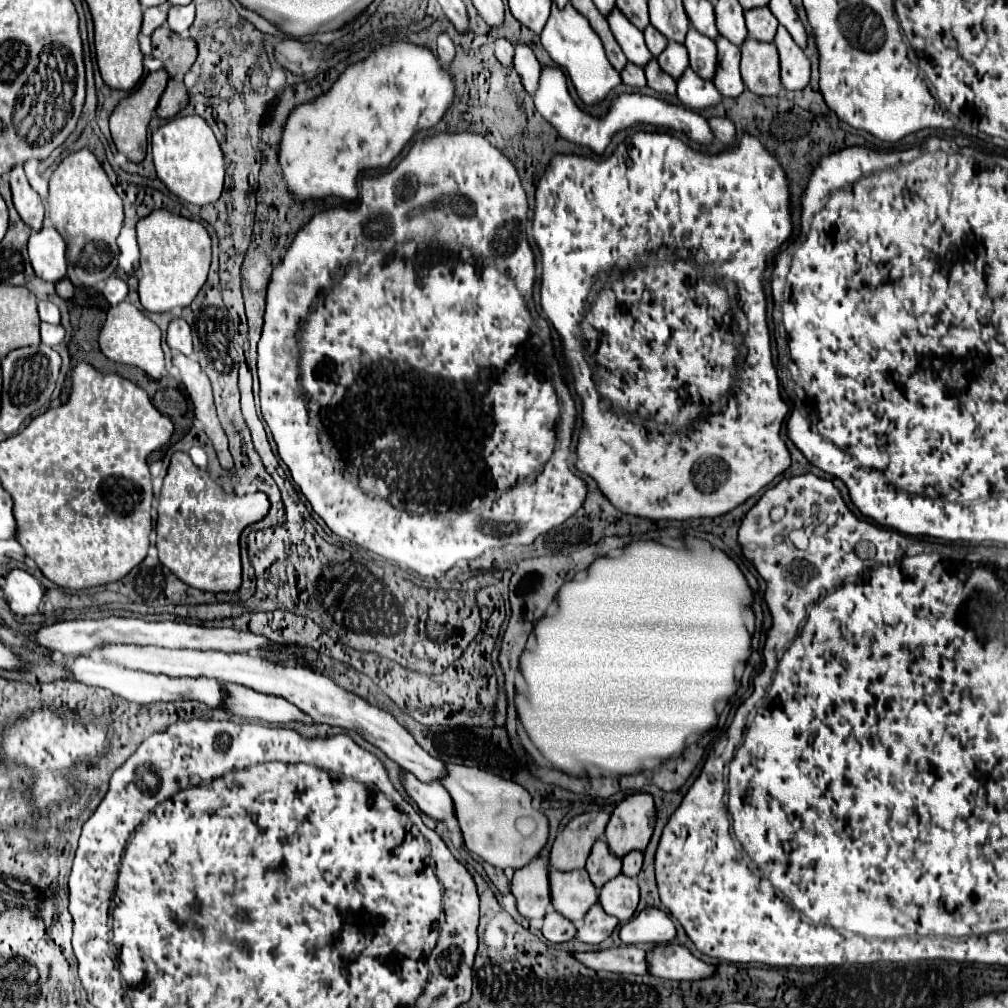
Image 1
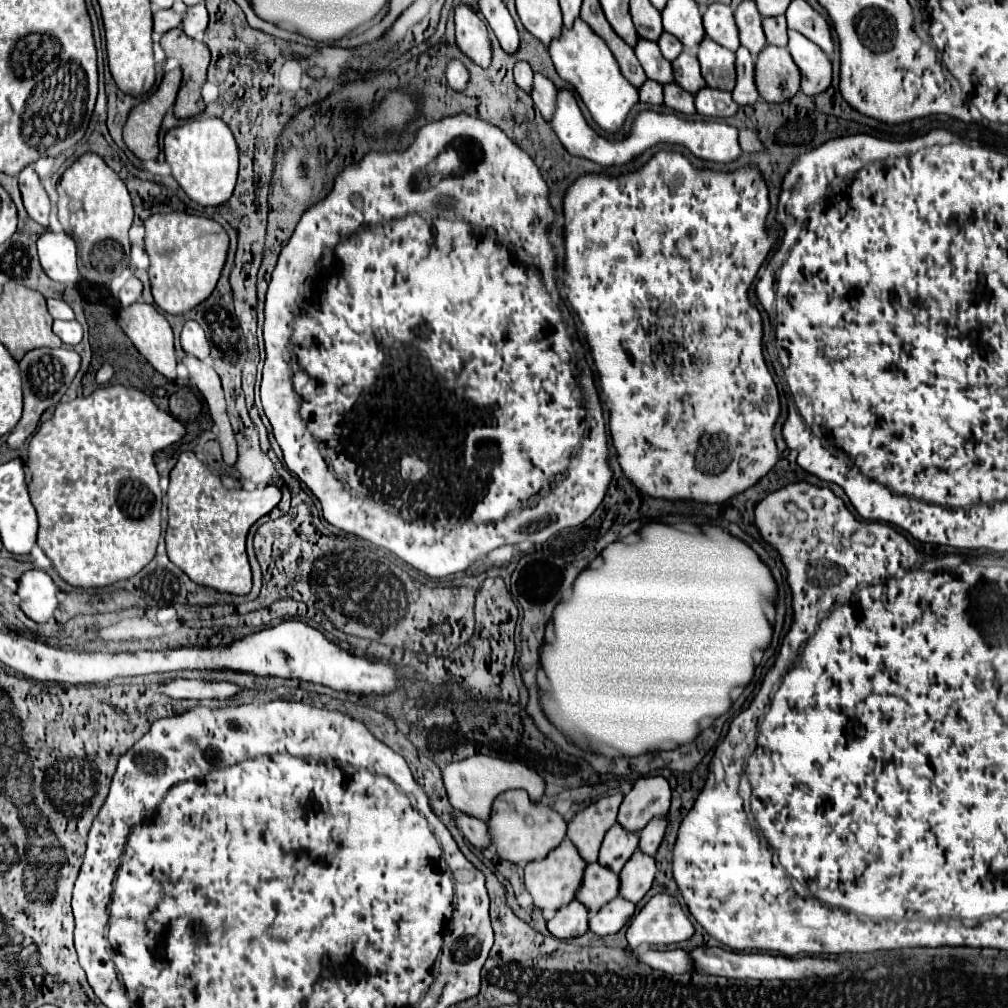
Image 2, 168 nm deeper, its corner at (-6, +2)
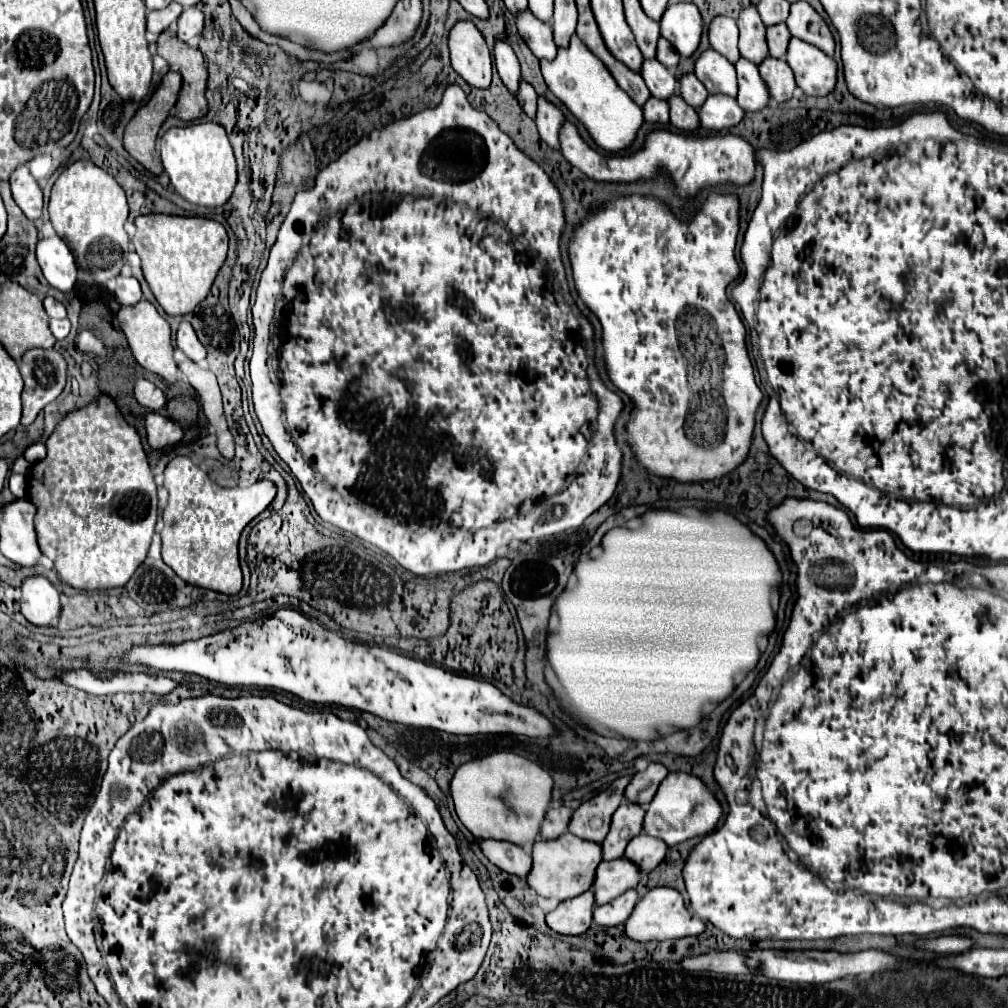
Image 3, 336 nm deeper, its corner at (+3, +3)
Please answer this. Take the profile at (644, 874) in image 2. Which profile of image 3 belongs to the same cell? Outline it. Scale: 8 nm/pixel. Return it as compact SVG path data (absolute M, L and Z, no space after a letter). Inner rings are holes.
M642 834L642 836L636 836L630 840L624 858L634 862L642 874L648 874L662 862L666 850L668 850L666 844L660 844L658 840L652 840L650 836Z

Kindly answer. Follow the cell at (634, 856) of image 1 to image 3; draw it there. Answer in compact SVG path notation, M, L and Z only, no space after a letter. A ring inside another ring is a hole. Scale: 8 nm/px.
M672 772L666 776L656 796L652 798L644 816L642 832L666 842L666 846L676 846L688 838L708 834L716 826L720 814L722 814L722 808L716 796L702 784L700 778L684 772Z

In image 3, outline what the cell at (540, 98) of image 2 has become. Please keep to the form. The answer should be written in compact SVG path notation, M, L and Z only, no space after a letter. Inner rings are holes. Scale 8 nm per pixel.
M538 96L538 110L536 110L536 126L538 126L538 132L540 132L540 138L552 146L552 148L560 148L560 142L558 142L558 128L560 124L564 122L564 114L552 104L548 102L546 98Z

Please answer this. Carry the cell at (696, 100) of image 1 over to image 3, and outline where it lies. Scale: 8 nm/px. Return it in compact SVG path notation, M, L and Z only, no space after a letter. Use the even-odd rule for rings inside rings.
M712 94L700 106L698 116L700 116L700 124L704 128L722 130L722 128L736 126L742 120L744 110L736 104L734 98L728 98L724 94Z

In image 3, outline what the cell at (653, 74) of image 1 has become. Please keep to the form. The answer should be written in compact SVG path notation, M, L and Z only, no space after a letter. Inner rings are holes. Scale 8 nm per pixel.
M674 94L668 98L668 106L670 106L670 122L680 128L680 130L696 130L700 120L698 120L698 112L688 106L682 96Z

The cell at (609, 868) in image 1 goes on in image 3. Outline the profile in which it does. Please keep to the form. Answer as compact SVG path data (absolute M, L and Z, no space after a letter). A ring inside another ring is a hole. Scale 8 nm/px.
M624 800L612 816L608 836L600 844L602 846L602 860L622 858L626 844L642 832L642 820L644 820L644 808L628 804Z

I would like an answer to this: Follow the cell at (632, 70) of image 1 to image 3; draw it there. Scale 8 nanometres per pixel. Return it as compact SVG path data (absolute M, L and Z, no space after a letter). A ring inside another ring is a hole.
M650 96L646 104L642 106L642 110L644 110L644 120L648 122L660 122L660 124L668 122L668 102L666 100L656 100L654 96Z

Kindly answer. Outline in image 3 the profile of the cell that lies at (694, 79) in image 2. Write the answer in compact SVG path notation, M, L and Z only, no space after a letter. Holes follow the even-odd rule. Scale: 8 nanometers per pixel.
M690 72L684 74L678 80L678 94L692 106L692 108L700 108L700 104L704 104L704 100L708 98L708 90L704 88L704 84Z

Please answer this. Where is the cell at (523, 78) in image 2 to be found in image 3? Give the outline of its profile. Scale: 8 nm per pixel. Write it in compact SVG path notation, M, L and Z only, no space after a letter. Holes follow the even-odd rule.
M520 82L520 88L518 88L518 102L520 102L520 106L522 106L522 110L530 116L530 118L534 118L534 114L536 114L536 98L538 98L538 94L534 92L534 88L528 84L528 82Z

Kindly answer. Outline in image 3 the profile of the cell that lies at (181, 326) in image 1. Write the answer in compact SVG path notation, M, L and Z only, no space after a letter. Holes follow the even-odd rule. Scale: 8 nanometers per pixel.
M182 320L176 332L176 346L194 362L202 362L206 358L206 348L200 344L194 328L190 326L190 322Z

